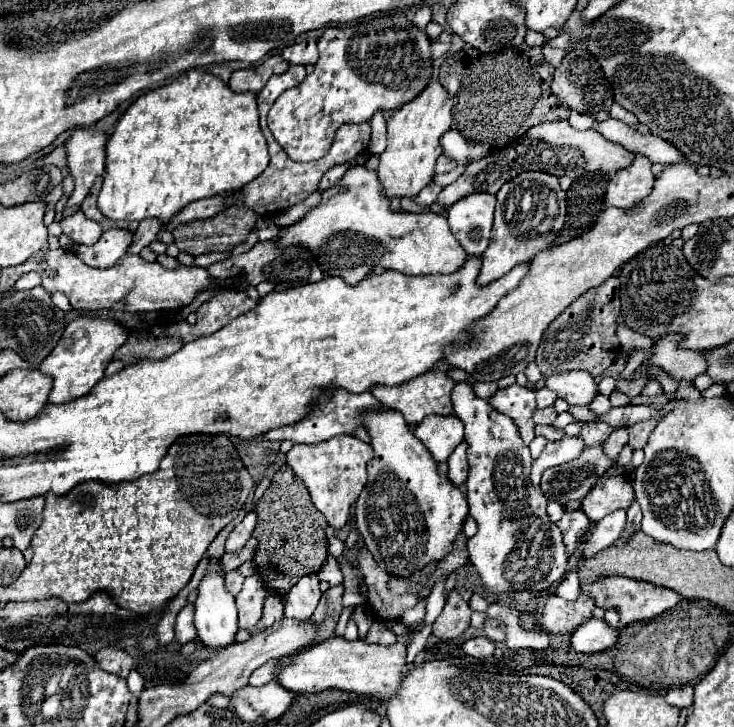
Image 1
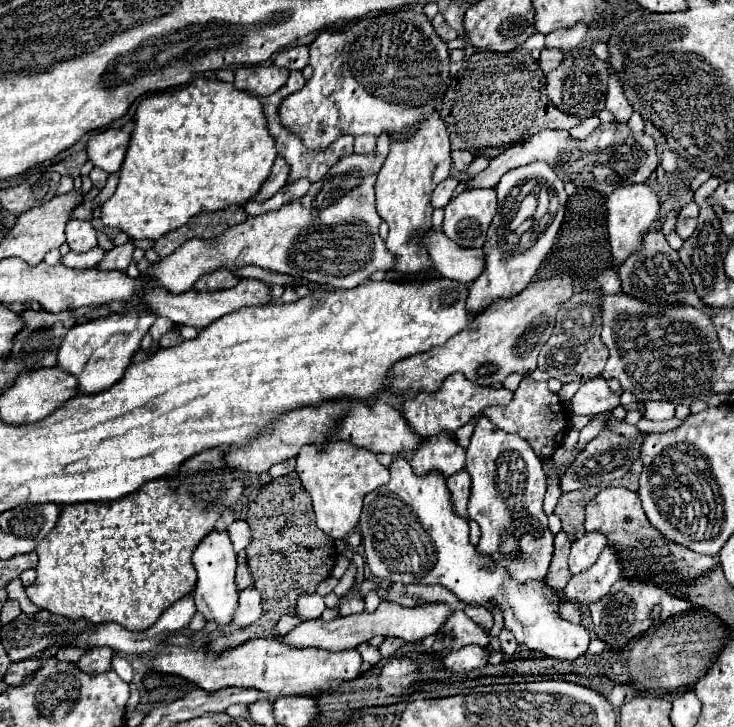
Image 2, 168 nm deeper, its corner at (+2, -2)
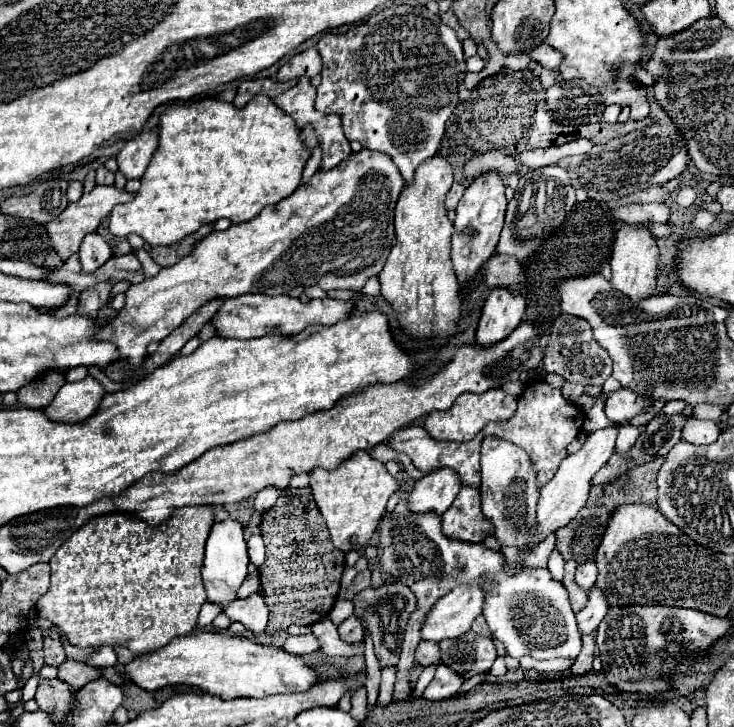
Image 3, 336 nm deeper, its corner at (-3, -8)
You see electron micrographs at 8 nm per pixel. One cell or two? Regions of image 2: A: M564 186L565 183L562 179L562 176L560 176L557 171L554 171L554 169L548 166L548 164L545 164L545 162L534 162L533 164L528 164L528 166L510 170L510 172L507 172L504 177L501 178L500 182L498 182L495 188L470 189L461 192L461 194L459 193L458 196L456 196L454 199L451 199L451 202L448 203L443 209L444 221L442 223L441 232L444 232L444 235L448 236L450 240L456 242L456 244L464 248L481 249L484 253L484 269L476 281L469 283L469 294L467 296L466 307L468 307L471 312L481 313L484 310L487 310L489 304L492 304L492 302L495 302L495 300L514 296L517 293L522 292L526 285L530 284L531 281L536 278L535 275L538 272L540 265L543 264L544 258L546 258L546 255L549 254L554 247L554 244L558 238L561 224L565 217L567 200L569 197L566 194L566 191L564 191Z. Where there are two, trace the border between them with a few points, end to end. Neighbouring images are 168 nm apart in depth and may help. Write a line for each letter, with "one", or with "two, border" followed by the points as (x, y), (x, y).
A: two, border (495, 188), (496, 208), (487, 227), (481, 248)

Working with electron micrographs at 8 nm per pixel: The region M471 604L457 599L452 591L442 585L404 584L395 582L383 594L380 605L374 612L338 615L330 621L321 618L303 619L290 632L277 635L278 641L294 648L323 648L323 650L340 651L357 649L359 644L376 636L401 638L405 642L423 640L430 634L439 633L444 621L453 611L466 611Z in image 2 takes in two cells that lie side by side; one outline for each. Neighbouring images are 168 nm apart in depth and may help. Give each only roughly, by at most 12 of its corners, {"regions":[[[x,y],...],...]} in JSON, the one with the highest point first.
{"regions":[[[395,582],[383,594],[406,608],[447,604],[466,611],[471,604],[442,585]],[[447,604],[303,619],[278,641],[294,648],[357,649],[376,636],[439,633]]]}

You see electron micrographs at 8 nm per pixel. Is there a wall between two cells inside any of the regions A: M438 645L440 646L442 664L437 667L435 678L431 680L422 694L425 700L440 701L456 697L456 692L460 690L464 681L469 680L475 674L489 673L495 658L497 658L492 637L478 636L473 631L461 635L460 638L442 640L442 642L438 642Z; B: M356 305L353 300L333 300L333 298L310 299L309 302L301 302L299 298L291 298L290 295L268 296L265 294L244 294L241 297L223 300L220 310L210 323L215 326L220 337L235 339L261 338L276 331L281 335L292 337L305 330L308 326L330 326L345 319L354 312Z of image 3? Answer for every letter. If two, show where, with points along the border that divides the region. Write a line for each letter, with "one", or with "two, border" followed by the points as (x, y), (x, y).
A: two, border (442, 663), (456, 672), (463, 681)
B: one

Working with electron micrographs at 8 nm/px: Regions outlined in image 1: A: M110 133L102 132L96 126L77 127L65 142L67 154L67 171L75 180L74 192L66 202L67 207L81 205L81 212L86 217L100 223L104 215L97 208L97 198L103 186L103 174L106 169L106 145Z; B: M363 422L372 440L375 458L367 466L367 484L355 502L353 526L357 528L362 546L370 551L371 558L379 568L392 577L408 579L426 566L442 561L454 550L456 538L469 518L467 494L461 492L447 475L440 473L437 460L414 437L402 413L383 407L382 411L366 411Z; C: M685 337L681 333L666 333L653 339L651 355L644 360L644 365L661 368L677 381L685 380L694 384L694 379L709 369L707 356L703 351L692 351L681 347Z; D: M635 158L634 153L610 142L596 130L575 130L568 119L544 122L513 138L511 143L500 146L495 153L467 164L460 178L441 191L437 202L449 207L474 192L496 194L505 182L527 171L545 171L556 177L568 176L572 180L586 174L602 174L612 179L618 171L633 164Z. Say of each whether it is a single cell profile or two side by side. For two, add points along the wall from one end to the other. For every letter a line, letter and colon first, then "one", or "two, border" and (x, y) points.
A: two, border (102, 177), (99, 176), (93, 182), (81, 204)
B: one
C: one
D: one

